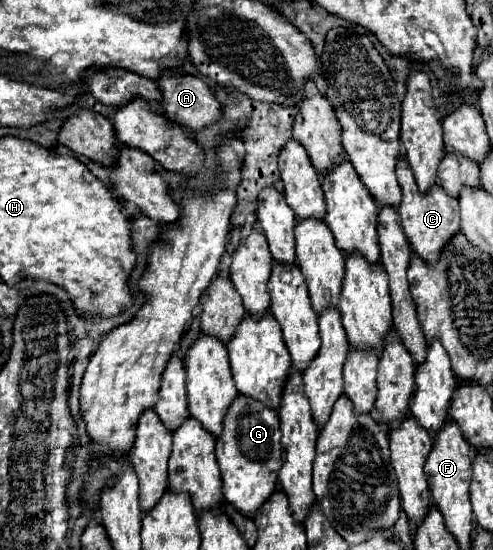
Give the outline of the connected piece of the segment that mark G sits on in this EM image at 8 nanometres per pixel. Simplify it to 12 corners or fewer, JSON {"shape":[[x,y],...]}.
{"shape":[[239,394],[215,438],[225,500],[247,516],[277,488],[277,412]]}

